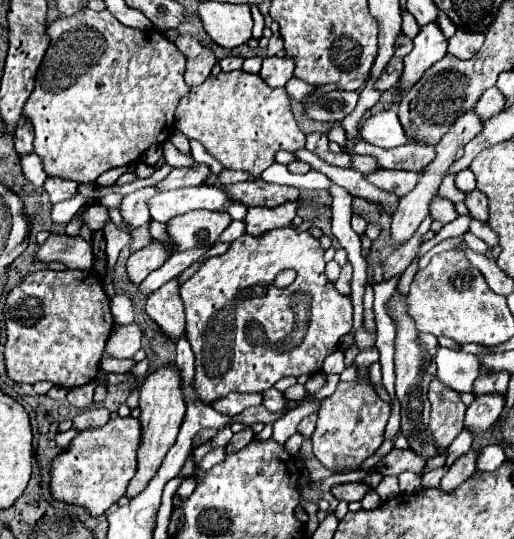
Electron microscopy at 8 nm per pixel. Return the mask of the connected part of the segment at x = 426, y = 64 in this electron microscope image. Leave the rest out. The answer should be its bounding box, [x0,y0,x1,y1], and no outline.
[397,21,447,91]

